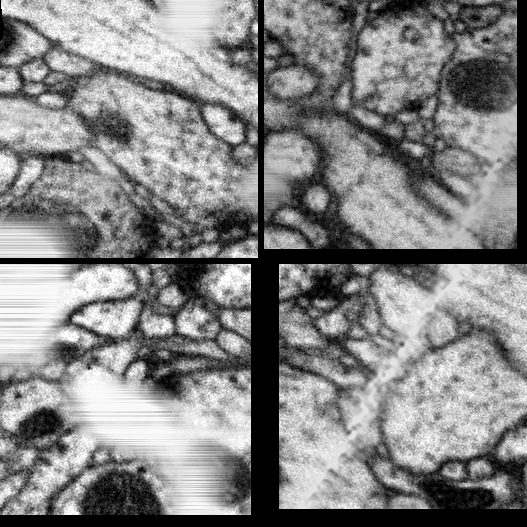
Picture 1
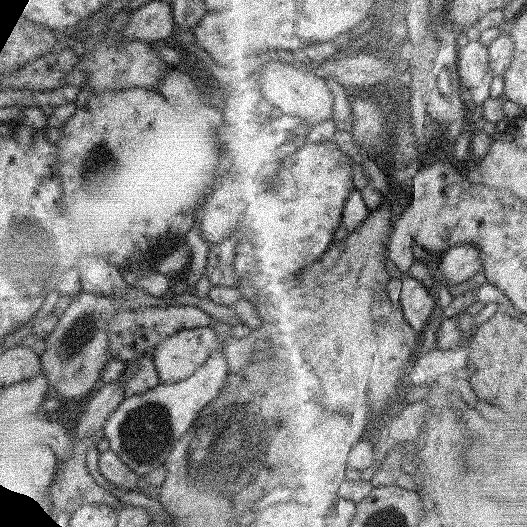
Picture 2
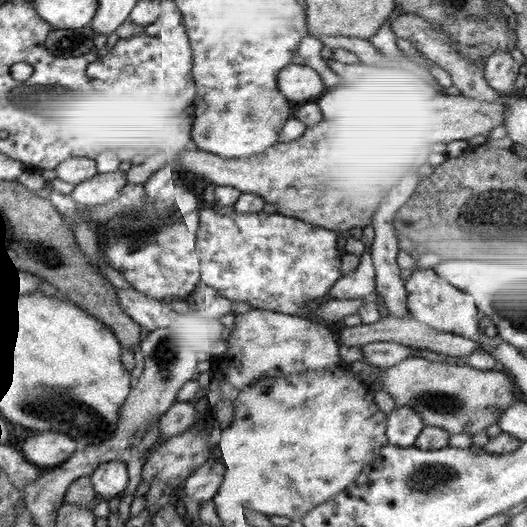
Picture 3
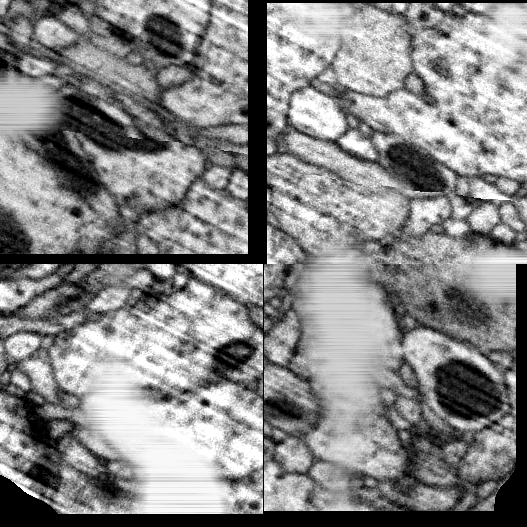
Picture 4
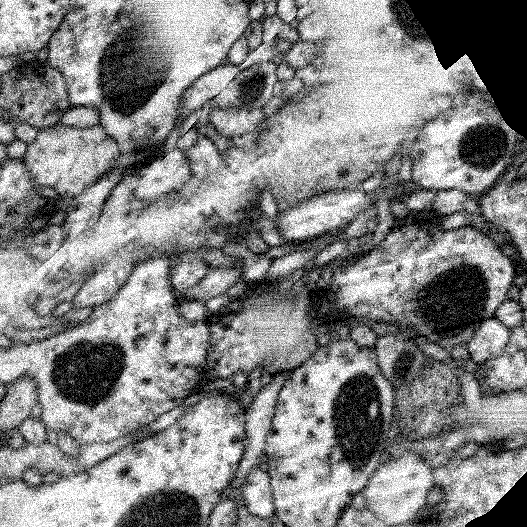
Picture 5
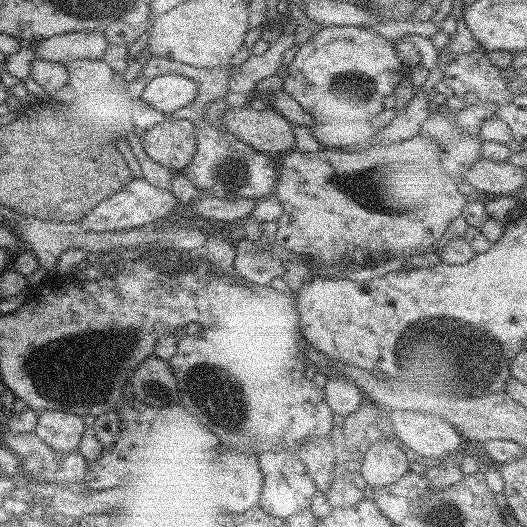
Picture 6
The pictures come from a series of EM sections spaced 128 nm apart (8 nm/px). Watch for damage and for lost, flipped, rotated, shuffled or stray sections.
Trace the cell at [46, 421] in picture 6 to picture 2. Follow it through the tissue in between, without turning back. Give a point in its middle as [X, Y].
[98, 276]

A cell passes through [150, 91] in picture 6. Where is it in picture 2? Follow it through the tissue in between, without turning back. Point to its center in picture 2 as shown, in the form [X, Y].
[458, 263]

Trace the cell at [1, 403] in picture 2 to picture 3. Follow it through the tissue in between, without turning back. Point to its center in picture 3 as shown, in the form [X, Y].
[521, 421]

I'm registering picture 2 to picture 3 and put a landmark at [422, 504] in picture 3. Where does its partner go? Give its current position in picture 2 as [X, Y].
[13, 253]

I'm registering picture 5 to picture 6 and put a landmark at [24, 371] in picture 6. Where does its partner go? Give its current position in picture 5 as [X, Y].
[486, 274]

